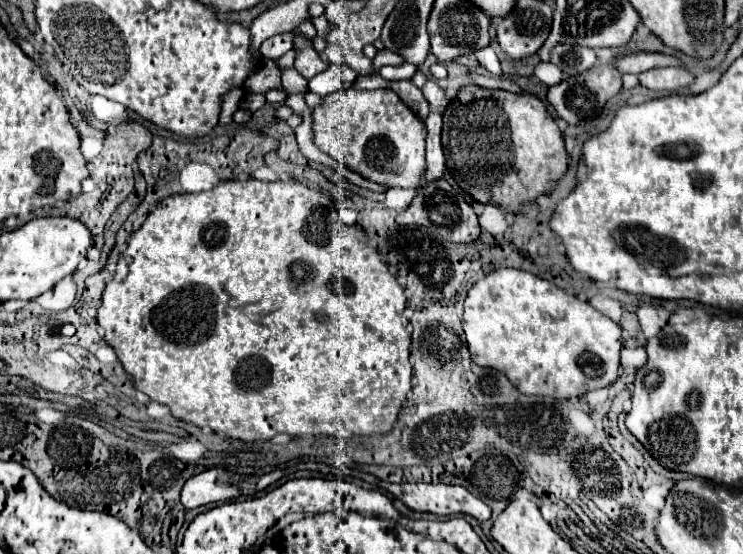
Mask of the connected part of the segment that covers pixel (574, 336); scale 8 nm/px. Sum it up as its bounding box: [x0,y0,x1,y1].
[462,268,622,398]

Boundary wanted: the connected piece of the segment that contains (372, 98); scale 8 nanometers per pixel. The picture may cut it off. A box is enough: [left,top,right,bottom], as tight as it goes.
[312,86,426,188]

